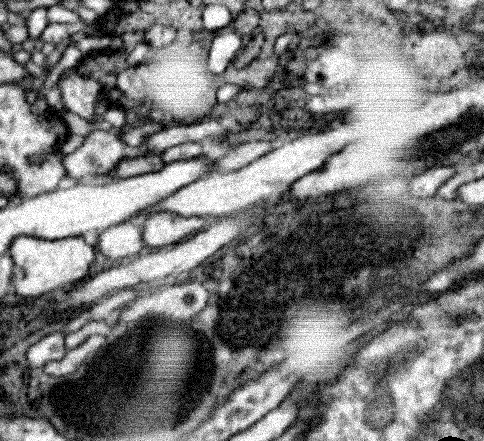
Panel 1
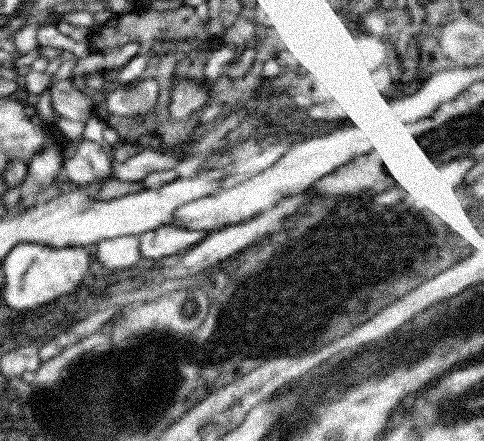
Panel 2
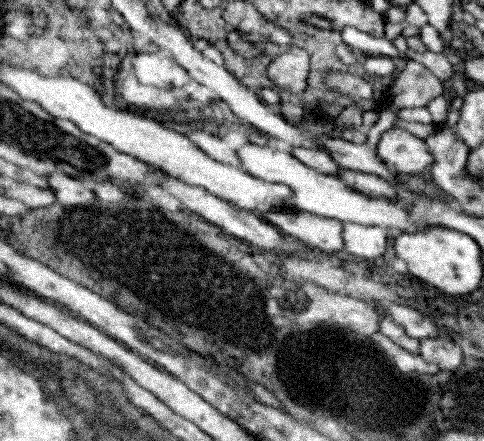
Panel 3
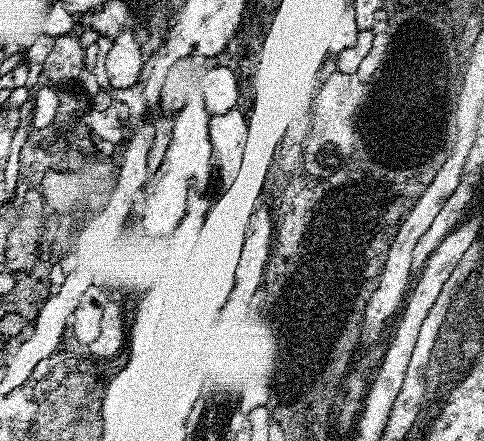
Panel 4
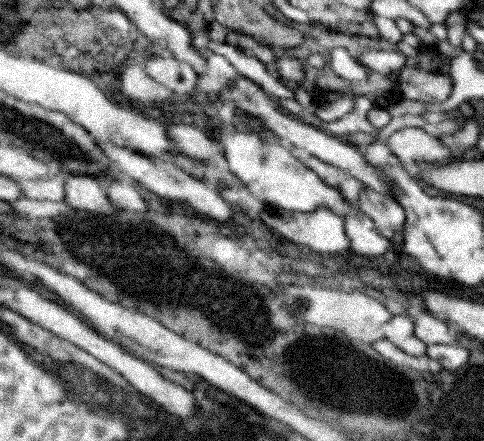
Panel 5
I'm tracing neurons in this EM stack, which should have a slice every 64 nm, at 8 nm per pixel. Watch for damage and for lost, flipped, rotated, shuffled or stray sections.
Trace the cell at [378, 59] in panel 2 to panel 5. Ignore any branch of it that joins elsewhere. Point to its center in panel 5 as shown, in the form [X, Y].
[177, 75]

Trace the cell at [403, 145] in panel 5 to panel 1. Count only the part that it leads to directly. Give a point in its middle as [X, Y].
[101, 151]

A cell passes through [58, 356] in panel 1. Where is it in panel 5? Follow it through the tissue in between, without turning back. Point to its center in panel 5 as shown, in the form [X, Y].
[453, 358]

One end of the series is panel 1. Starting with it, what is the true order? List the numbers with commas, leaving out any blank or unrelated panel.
1, 2, 3, 4, 5

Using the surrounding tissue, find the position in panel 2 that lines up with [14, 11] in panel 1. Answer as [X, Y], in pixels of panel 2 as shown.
[0, 33]

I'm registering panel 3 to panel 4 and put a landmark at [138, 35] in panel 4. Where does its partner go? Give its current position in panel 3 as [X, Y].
[433, 168]

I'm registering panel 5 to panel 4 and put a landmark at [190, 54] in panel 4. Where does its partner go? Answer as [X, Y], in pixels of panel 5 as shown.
[404, 219]

